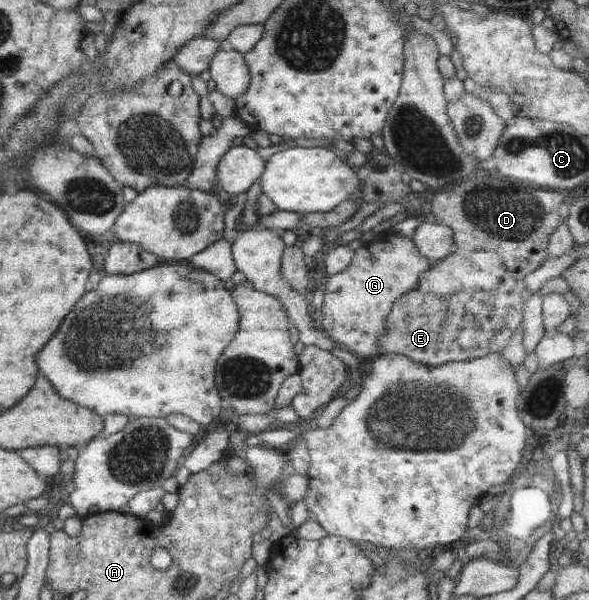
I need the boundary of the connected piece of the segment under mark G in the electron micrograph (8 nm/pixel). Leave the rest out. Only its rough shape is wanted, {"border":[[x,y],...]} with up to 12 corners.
{"border":[[392,229],[322,286],[322,329],[379,353],[393,303],[432,264]]}

